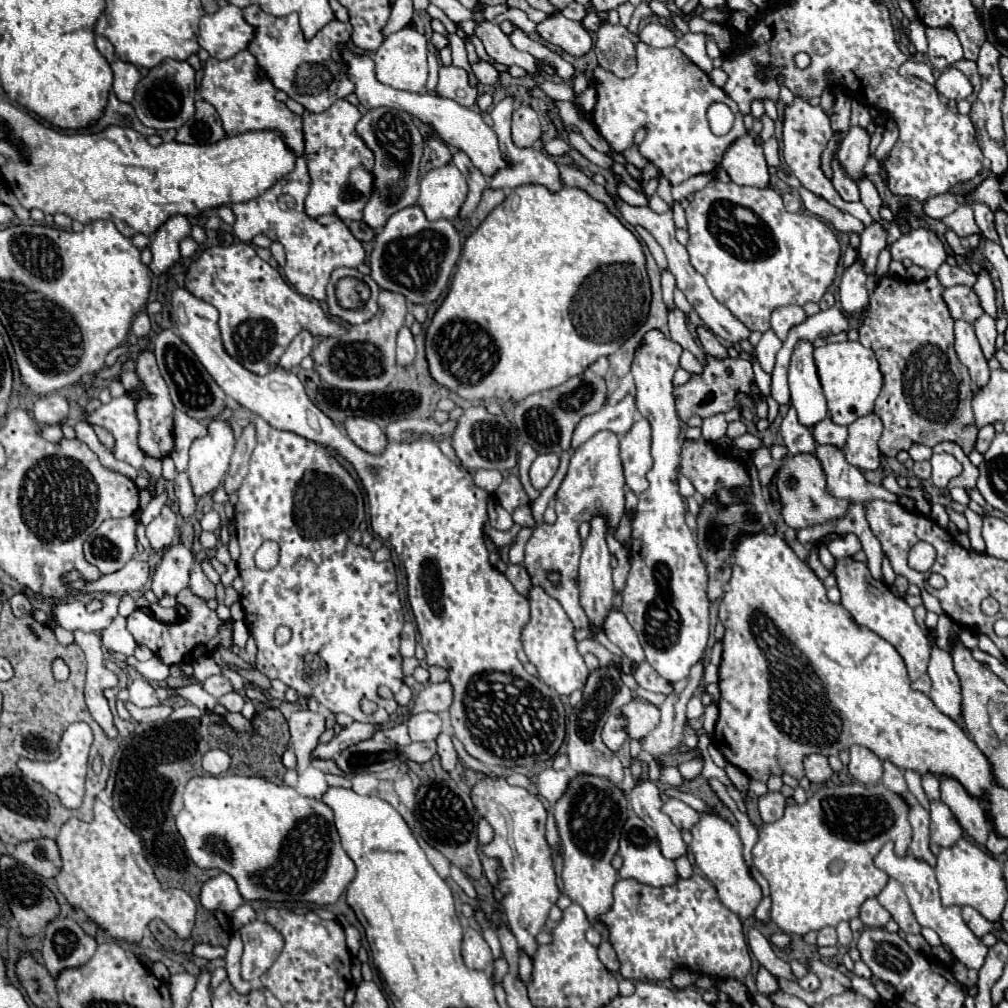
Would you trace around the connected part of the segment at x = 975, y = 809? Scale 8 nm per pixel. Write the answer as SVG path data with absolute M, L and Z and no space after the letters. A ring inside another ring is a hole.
M941 777L941 801L951 809L963 831L979 845L985 845L987 835L991 831L987 819L985 819L985 809L981 803L971 797L955 779L951 777Z

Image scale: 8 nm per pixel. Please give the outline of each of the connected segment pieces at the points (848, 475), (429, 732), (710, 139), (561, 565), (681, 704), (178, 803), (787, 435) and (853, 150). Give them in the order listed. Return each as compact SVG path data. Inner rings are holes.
M819 445L815 455L823 465L827 477L827 489L833 497L847 499L849 503L867 503L873 499L899 503L899 495L887 491L881 485L871 485L857 467L851 467L851 463L847 463L839 447Z
M417 713L409 719L409 735L413 741L431 741L441 733L441 719L437 713Z
M637 43L637 73L629 79L619 79L609 71L597 67L593 71L597 87L597 105L593 109L593 123L607 139L613 151L625 151L633 143L633 135L639 127L647 127L647 137L639 145L641 155L651 161L671 185L677 185L691 175L713 171L727 147L745 135L743 115L737 103L717 85L711 83L705 71L701 71L687 55L677 47L657 49L645 43ZM715 103L725 103L733 115L735 125L723 137L711 133L707 123L707 109Z
M599 431L589 441L585 441L581 447L575 449L569 471L557 491L555 511L557 521L553 525L541 523L525 547L525 567L531 573L533 585L543 587L551 597L555 597L561 607L567 611L569 619L577 629L583 629L589 625L589 619L579 603L579 589L575 585L577 577L577 565L579 565L579 553L581 553L581 539L577 533L577 527L581 521L591 521L595 515L609 517L609 525L615 527L625 511L623 503L623 467L619 461L619 439L613 431ZM549 573L559 573L559 583L549 581Z
M699 659L689 675L677 683L673 683L673 691L667 695L665 703L661 705L661 721L659 725L645 737L643 749L651 753L655 759L661 759L663 755L671 753L683 737L685 729L685 709L689 699L695 695L703 679L703 659Z
M187 703L161 721L135 735L129 747L123 751L123 759L117 771L117 783L113 793L113 809L117 817L143 839L145 857L151 863L155 877L159 879L163 889L179 887L187 891L197 903L201 885L215 875L215 869L199 869L187 855L185 843L175 827L175 815L183 809L183 789L189 779L203 775L201 757L213 747L227 751L233 757L233 771L241 771L241 775L263 777L275 785L283 783L285 767L281 763L281 755L289 743L287 719L279 709L267 707L257 711L251 719L253 731L277 731L273 739L261 739L259 733L243 733L229 727L223 719L217 719L215 713L203 713L195 705Z
M791 407L781 423L781 435L783 443L789 449L791 455L795 453L815 453L815 439L811 431L799 423L797 411Z
M859 125L849 127L847 135L841 141L837 157L853 179L859 179L863 175L863 165L869 157L869 141L871 141L869 131Z

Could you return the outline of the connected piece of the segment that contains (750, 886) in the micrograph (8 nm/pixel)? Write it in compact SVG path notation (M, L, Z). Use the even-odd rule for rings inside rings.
M713 813L713 815L701 815L699 823L691 829L691 835L693 841L689 845L689 851L693 853L701 873L715 885L719 901L741 919L753 917L759 901L763 899L763 893L759 883L749 875L749 869L743 859L743 845L737 831L717 813Z

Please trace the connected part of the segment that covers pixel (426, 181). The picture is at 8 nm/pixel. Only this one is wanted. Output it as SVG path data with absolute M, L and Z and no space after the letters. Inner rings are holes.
M453 163L431 169L421 179L419 207L431 221L457 219L465 197L467 197L467 181Z

